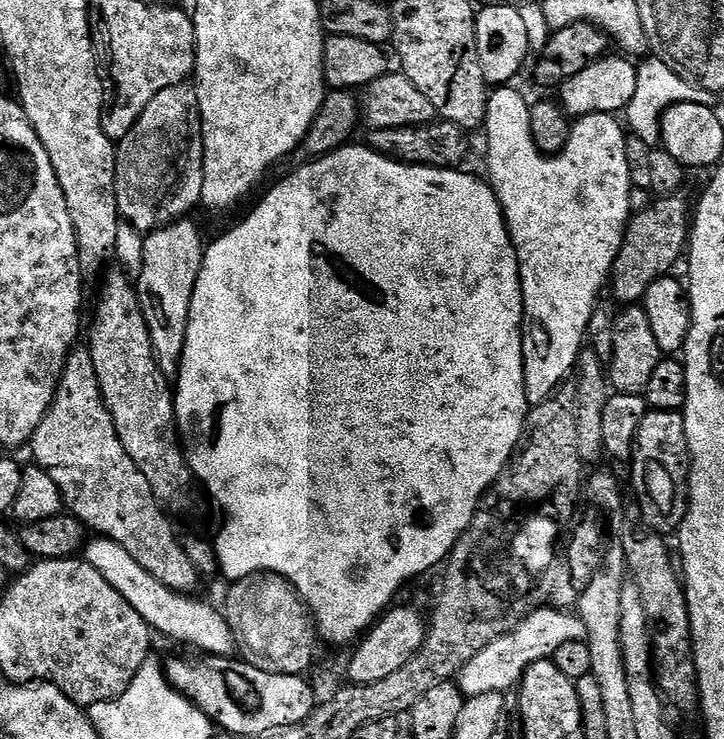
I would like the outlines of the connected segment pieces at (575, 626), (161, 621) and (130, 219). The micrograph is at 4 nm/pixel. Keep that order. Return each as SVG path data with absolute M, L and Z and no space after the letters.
M541 606L531 612L525 620L516 625L515 630L502 634L486 646L486 650L478 650L470 662L460 671L458 683L460 692L466 698L478 694L508 694L519 685L520 679L530 666L539 660L547 660L563 646L565 642L587 641L588 631L575 611L559 612L556 608Z
M96 538L91 544L92 541L86 548L88 564L94 566L94 570L98 570L98 574L102 574L102 578L106 578L106 582L110 582L110 586L114 586L114 590L118 590L118 594L122 594L122 598L126 598L134 610L138 610L138 614L142 614L153 633L160 635L161 632L180 644L193 644L201 648L196 650L204 654L231 657L237 651L234 634L219 607L211 608L206 601L195 600L195 595L175 592L162 586L162 582L158 582L154 574L146 574L146 570L142 570L142 566L138 566L127 550L118 546L118 542Z
M188 82L170 86L155 96L154 102L142 110L130 134L116 144L116 208L120 211L121 221L127 227L129 224L137 228L140 234L147 234L185 219L191 213L188 211L200 204L203 169L204 139L200 133L198 94Z

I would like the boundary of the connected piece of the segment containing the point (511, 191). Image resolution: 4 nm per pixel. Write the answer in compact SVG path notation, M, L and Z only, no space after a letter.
M500 86L488 97L488 109L482 125L483 131L488 131L488 176L486 175L486 180L500 204L500 209L504 211L504 221L508 224L508 233L520 263L520 285L524 295L524 385L528 403L532 406L546 402L549 396L573 375L576 359L580 357L586 344L590 314L594 310L597 300L601 299L603 292L600 291L603 288L605 291L606 285L609 283L612 267L618 258L618 250L624 241L624 232L633 215L631 196L634 193L634 185L630 178L630 162L626 162L626 132L622 124L622 129L620 129L620 124L616 120L619 119L607 112L579 117L572 125L572 133L563 150L556 156L546 156L538 150L538 146L530 134L530 104L529 101L524 101L523 94L515 92L512 86Z

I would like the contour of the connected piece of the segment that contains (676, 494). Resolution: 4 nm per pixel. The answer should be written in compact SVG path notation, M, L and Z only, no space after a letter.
M649 411L638 426L638 434L632 460L632 488L636 491L636 500L640 503L643 523L653 532L661 534L675 533L688 513L688 474L690 457L688 439L684 425L683 411Z

